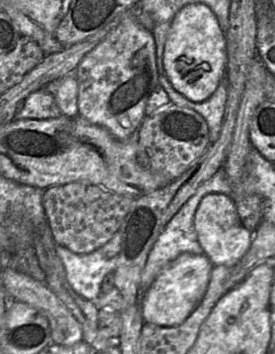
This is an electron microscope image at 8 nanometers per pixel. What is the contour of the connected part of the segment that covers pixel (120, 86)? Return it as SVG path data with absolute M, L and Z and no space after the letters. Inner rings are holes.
M134 16L124 17L117 27L83 57L76 67L75 76L78 82L78 115L106 128L119 140L128 139L147 116L145 108L148 98L154 89L160 86L156 43L152 31L140 25Z

